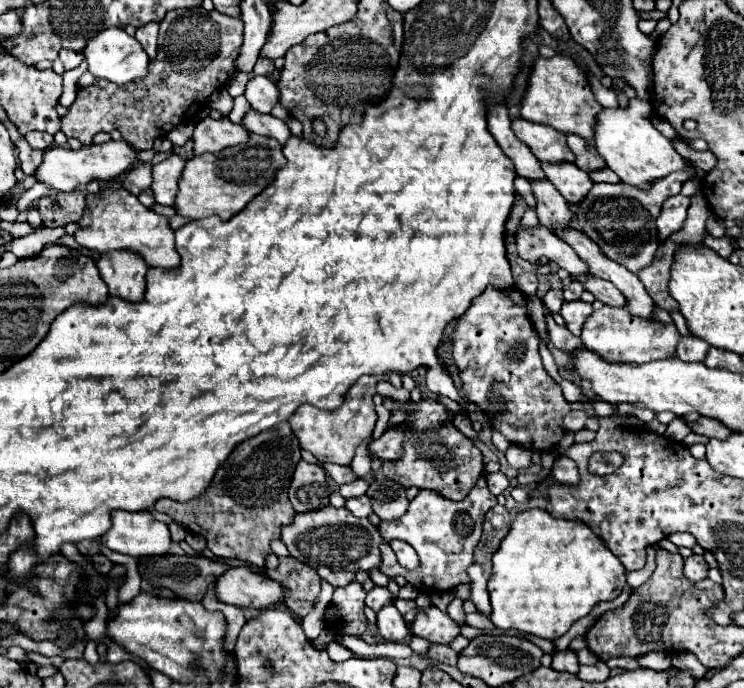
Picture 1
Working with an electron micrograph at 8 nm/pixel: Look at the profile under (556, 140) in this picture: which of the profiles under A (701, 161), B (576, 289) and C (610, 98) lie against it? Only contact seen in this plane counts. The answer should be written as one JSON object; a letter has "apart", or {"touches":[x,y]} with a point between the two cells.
{"A":"apart","B":"apart","C":"apart"}

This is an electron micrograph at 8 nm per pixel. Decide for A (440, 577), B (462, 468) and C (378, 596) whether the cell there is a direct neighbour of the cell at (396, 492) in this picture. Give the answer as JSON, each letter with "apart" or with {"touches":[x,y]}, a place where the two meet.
{"A":{"touches":[399,516]},"B":{"touches":[394,480]},"C":"apart"}

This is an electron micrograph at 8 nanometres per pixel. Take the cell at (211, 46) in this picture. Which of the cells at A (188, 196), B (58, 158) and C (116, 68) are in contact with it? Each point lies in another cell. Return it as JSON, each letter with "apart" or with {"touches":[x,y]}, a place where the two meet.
{"A":"apart","B":{"touches":[130,144]},"C":{"touches":[128,82]}}

